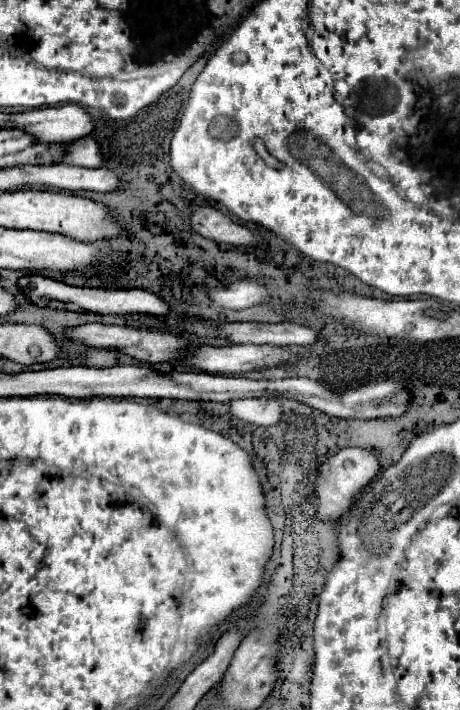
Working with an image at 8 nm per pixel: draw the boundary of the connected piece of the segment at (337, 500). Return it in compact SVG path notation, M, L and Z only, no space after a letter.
M342 448L340 452L328 456L320 468L318 474L314 478L314 496L318 500L316 506L316 514L322 522L334 522L338 520L344 512L350 510L352 502L356 500L356 496L370 484L374 482L374 478L378 476L378 472L382 470L380 466L380 456L370 450L370 448Z

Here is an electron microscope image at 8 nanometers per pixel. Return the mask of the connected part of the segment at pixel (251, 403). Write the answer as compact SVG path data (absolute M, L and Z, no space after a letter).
M244 398L230 402L232 414L256 426L274 426L282 420L282 404L276 398Z

